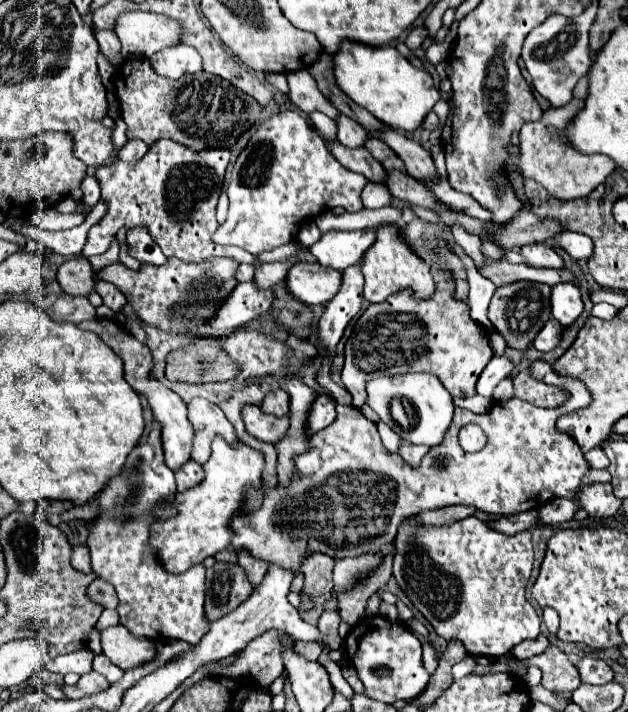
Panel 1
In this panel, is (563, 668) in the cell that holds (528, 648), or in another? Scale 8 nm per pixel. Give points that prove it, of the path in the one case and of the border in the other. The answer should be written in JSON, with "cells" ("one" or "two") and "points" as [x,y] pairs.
{"cells":"two","points":[[518,660],[526,661],[530,658],[533,658],[534,656],[540,655],[542,654],[542,652],[545,652],[551,645]]}

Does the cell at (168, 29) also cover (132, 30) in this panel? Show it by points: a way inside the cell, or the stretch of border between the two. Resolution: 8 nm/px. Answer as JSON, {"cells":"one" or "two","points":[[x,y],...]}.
{"cells":"one","points":[[150,28]]}

